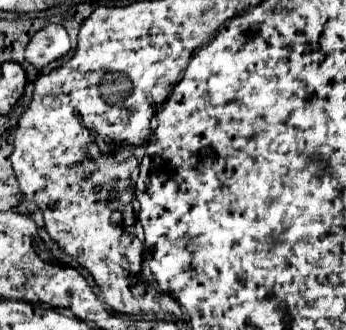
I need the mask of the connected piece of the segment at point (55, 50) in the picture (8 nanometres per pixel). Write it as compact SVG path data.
M49 24L39 30L25 48L25 60L37 70L69 52L69 36L61 24Z

